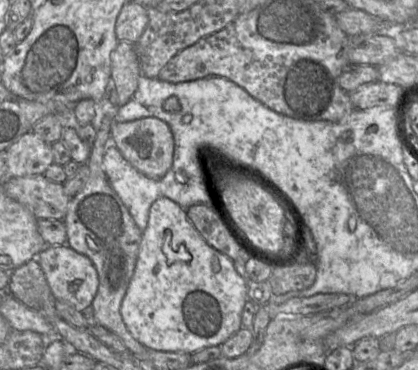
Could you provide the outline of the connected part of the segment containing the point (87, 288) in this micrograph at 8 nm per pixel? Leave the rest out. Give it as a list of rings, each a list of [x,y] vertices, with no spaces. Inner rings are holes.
[[[67,244],[46,245],[36,259],[44,272],[55,300],[66,302],[80,312],[89,312],[99,285],[98,274],[92,261]]]

